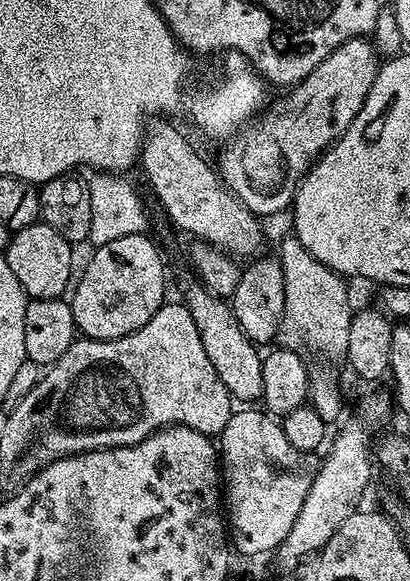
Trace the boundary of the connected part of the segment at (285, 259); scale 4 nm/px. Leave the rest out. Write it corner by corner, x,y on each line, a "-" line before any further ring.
288,237
279,251
285,283
285,307
276,342
280,348
298,353
308,346
323,355
342,358
347,354
353,316
346,285
348,282
342,274
335,273
308,252
298,237

